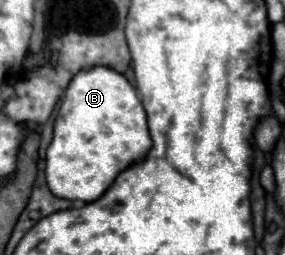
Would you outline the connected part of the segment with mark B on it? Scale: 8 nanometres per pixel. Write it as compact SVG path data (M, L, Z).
M93 66L89 70L79 70L65 90L59 114L53 124L53 140L45 156L47 186L59 198L93 202L113 184L119 172L123 172L133 162L139 162L149 152L149 148L151 136L147 130L147 116L129 80L109 66Z

